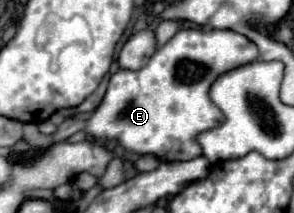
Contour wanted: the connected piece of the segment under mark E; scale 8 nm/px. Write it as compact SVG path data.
M179 30L161 46L149 62L133 72L119 70L111 76L105 98L89 120L67 118L53 134L45 136L35 124L23 124L23 142L33 150L43 150L53 142L67 140L79 130L87 130L95 140L119 140L121 146L135 154L153 154L159 160L191 160L201 156L195 136L207 128L217 128L223 114L211 104L211 84L231 68L249 64L259 58L259 48L243 34L231 30Z

